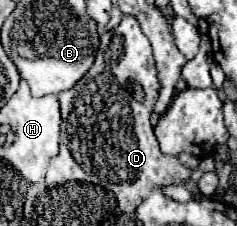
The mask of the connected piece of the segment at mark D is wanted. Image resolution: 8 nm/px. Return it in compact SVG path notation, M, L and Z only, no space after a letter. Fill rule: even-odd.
M124 16L120 26L102 34L98 56L88 74L72 90L58 96L62 108L60 152L50 162L46 186L68 180L100 184L114 192L120 210L136 210L154 186L188 180L192 170L182 166L176 156L166 156L158 148L150 124L158 90L150 42L142 34L138 20Z

